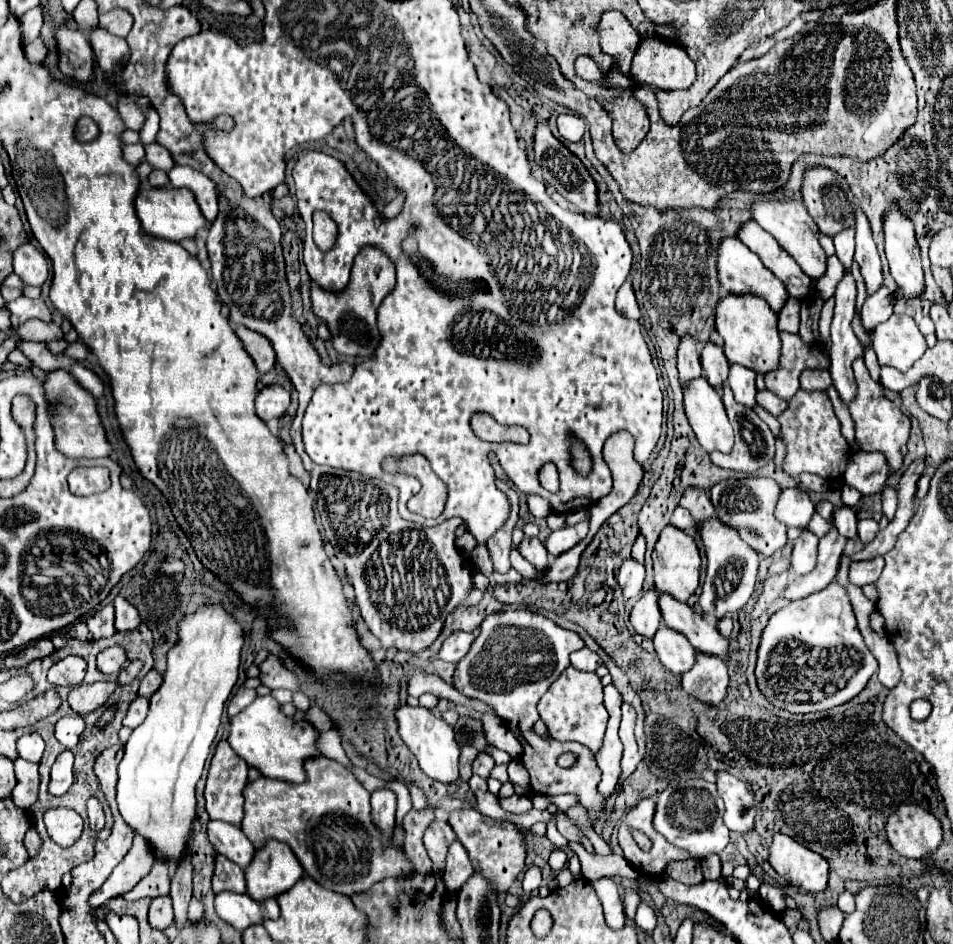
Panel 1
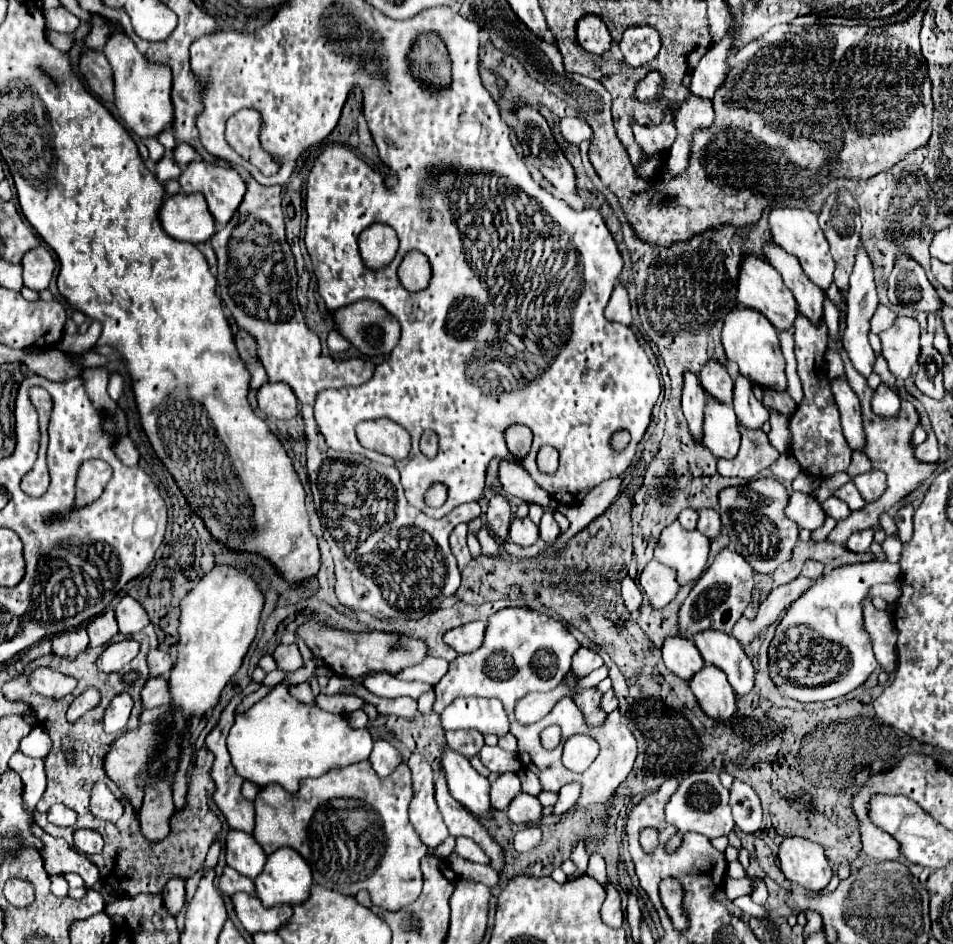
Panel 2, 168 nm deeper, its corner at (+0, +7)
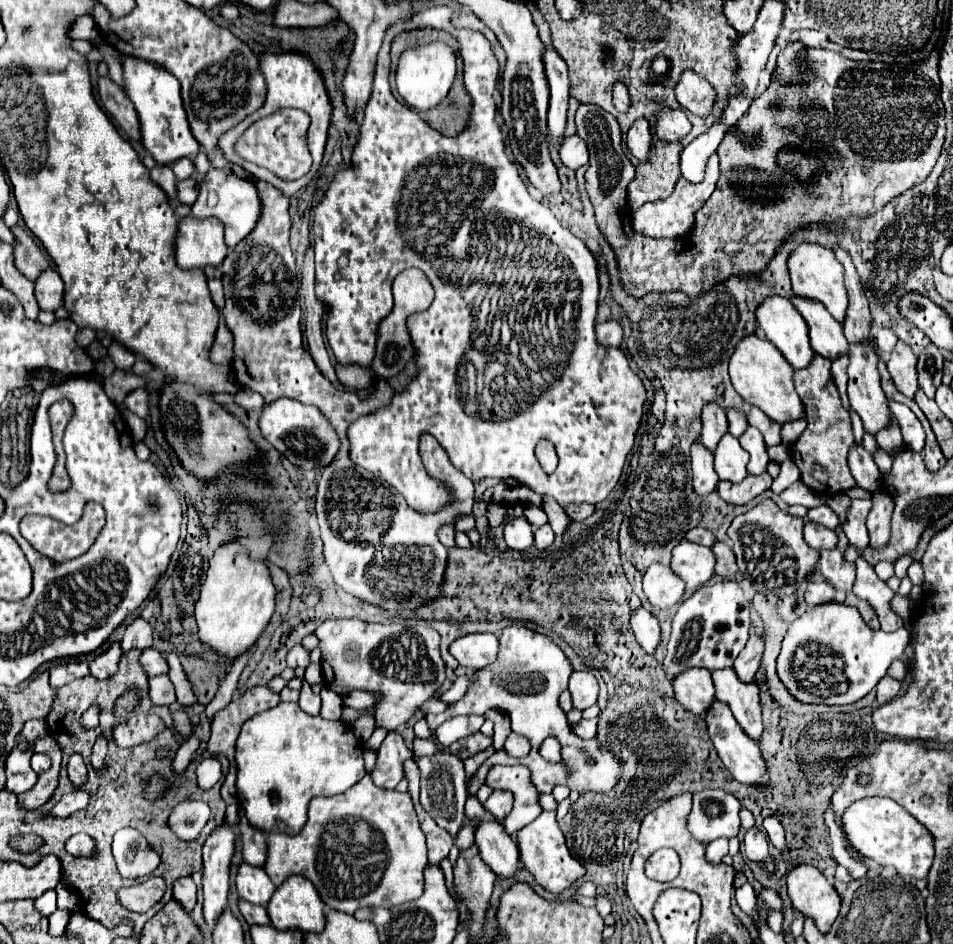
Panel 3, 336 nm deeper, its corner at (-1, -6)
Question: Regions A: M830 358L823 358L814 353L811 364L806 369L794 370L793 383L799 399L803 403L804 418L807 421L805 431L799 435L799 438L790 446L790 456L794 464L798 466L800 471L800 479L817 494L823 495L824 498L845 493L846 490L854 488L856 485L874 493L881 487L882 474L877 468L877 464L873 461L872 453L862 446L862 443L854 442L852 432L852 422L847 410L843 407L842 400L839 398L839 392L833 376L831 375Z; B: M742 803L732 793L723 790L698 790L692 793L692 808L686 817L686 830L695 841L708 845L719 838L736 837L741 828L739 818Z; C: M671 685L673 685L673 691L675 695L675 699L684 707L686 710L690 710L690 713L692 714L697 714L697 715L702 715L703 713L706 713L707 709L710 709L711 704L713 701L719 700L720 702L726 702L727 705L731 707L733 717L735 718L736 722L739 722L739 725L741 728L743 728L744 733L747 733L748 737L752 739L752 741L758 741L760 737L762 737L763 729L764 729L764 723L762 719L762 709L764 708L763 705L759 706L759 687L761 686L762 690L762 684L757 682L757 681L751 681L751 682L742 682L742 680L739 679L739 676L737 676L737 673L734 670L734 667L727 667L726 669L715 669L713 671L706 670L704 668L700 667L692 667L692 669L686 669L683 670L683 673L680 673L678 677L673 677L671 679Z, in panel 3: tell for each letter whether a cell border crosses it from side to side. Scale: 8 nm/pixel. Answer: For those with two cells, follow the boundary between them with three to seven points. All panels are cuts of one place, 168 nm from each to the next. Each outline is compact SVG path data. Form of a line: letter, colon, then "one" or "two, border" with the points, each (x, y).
A: two, border (854, 443), (850, 446), (847, 453), (847, 464), (856, 484)
B: one
C: two, border (711, 671), (710, 676), (715, 698)

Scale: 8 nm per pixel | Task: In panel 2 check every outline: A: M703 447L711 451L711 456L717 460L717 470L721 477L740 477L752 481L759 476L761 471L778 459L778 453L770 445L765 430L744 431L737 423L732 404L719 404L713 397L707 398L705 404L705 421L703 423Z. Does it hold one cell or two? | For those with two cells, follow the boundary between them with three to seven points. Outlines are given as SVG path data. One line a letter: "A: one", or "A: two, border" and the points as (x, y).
A: two, border (740, 427), (738, 429), (741, 433), (740, 444), (736, 455), (732, 459), (717, 460)

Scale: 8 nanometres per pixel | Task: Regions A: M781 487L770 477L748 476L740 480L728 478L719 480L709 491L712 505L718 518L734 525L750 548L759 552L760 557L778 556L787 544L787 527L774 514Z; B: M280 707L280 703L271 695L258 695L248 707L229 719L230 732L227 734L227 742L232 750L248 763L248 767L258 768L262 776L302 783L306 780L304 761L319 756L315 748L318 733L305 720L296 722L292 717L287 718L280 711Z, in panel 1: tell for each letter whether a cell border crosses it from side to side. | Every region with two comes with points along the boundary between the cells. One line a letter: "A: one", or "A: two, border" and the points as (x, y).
A: one
B: one

